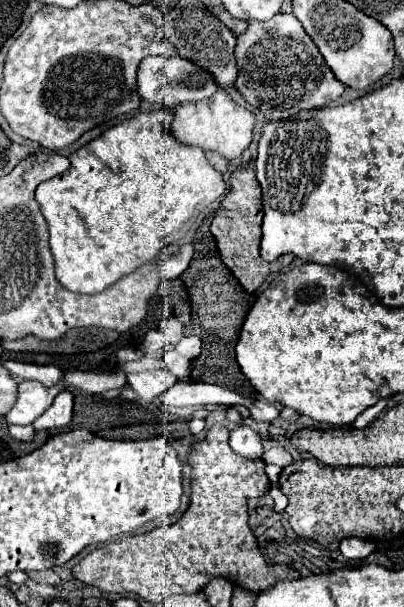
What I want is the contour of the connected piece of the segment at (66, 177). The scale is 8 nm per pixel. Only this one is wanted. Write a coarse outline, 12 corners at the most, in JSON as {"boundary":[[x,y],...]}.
{"boundary":[[166,109],[36,187],[56,277],[104,291],[224,195]]}

